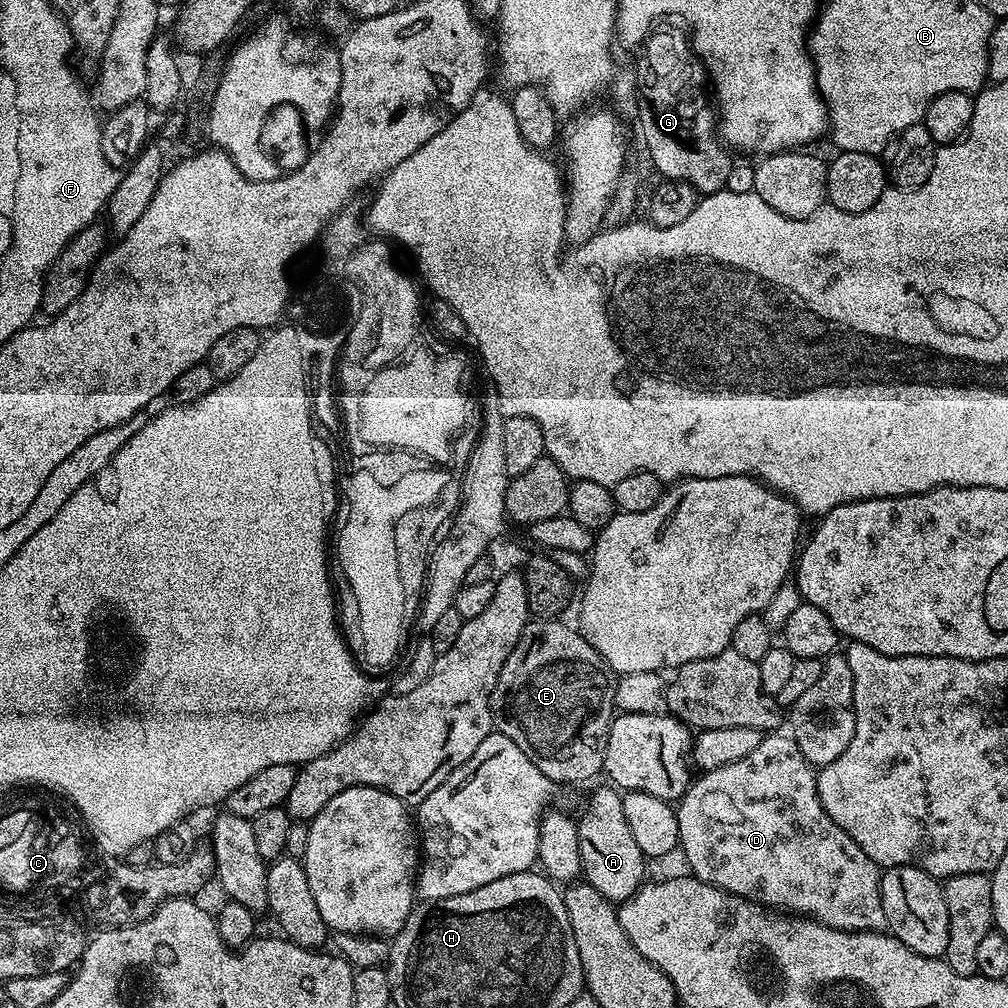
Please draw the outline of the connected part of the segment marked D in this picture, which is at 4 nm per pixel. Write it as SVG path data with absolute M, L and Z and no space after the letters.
M765 735L756 749L752 753L746 754L746 758L738 758L738 762L730 762L718 770L710 770L699 778L693 779L687 792L680 797L675 805L678 834L680 835L678 848L681 853L684 851L684 860L688 863L687 871L702 882L712 884L735 896L753 900L756 904L763 904L769 910L795 914L801 918L816 920L820 924L847 932L881 931L886 925L886 914L882 910L882 898L880 897L880 877L882 875L880 865L875 864L868 857L866 850L862 850L862 846L858 846L858 842L854 842L854 838L850 838L850 834L846 834L846 830L842 830L842 826L838 826L838 822L834 822L834 818L830 818L830 814L826 814L826 810L818 798L816 772L813 765L809 764L808 759L802 754L802 750L798 750L791 735L780 735Z

